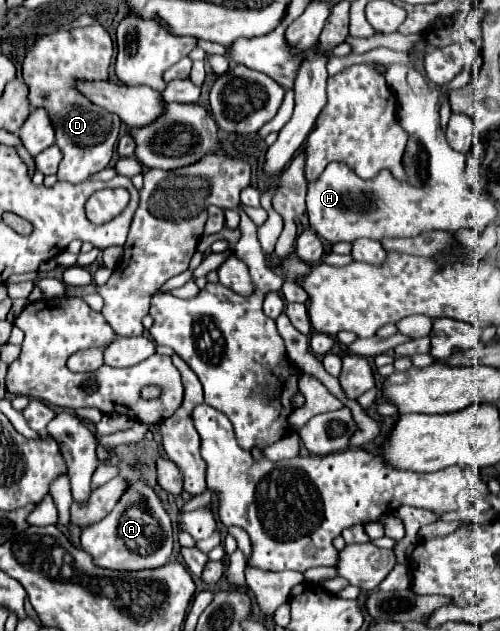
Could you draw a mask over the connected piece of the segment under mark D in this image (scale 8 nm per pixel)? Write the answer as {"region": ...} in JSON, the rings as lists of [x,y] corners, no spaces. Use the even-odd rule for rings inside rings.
{"region":[[[87,26],[75,30],[49,32],[33,42],[23,60],[23,82],[29,86],[31,106],[45,108],[55,128],[55,144],[63,152],[57,178],[79,184],[91,174],[108,166],[121,132],[117,114],[93,104],[83,96],[75,84],[77,80],[95,82],[109,78],[109,64],[113,56],[113,42],[103,26]]]}

